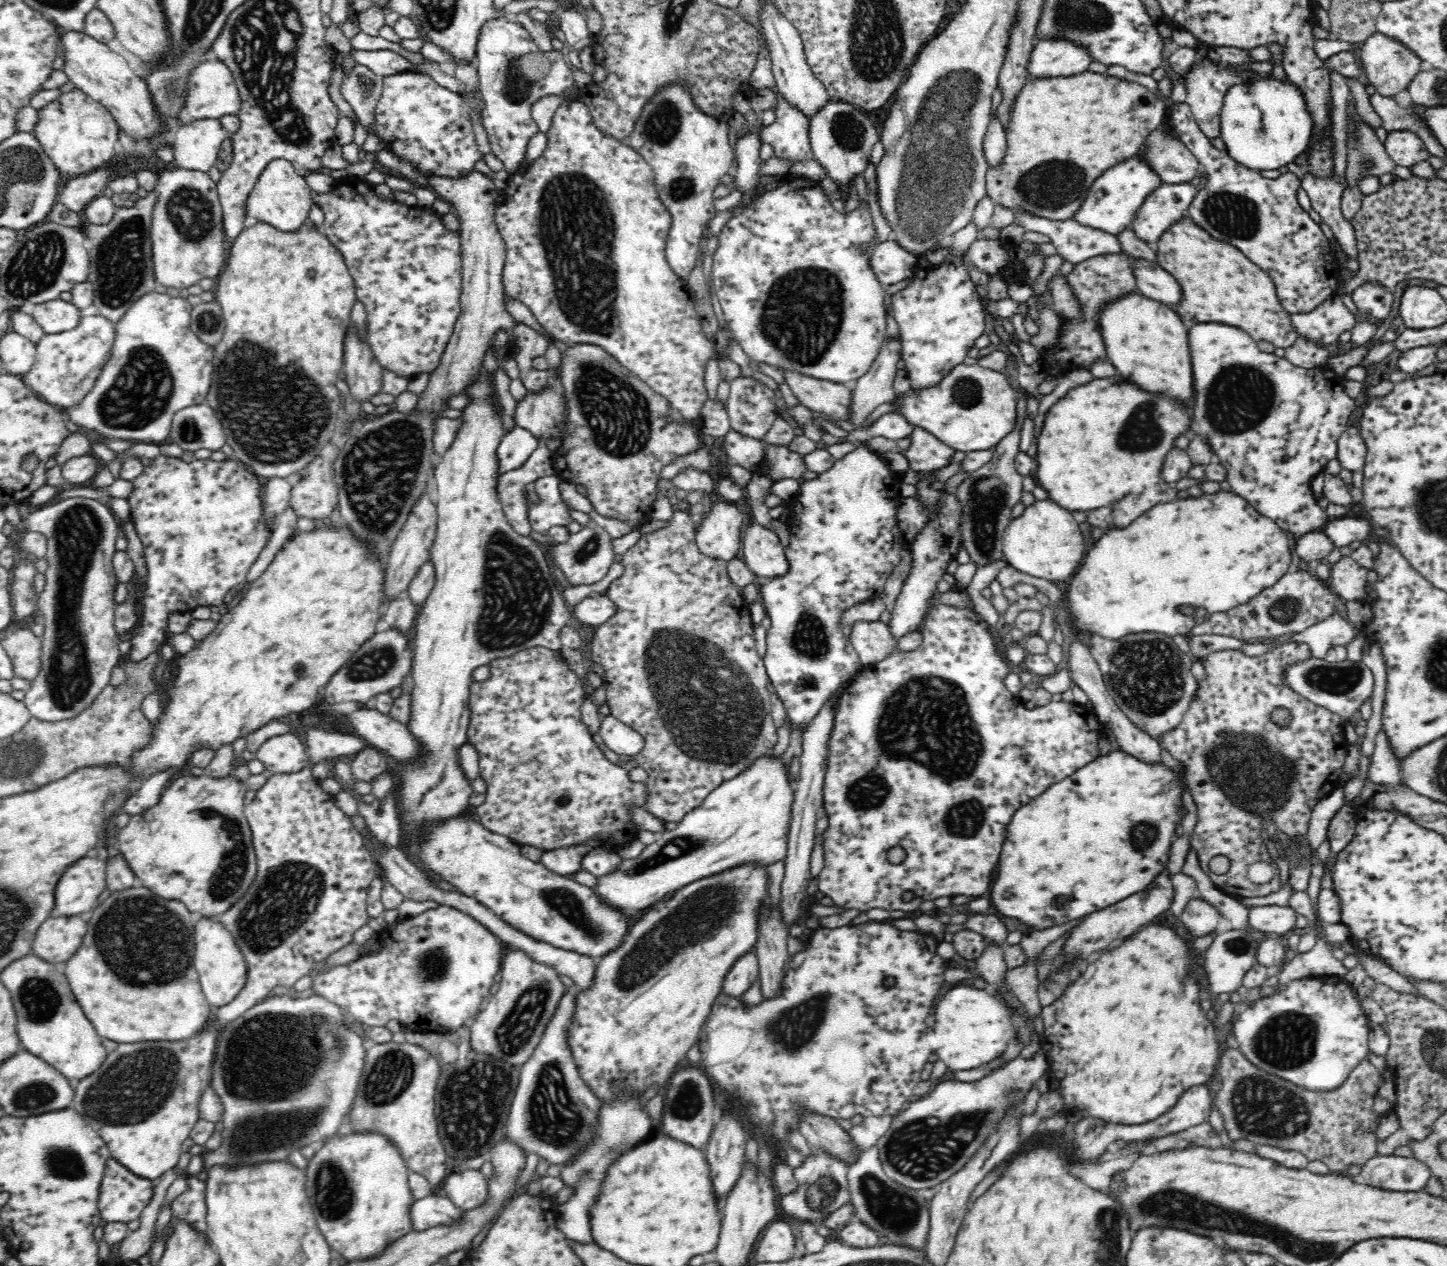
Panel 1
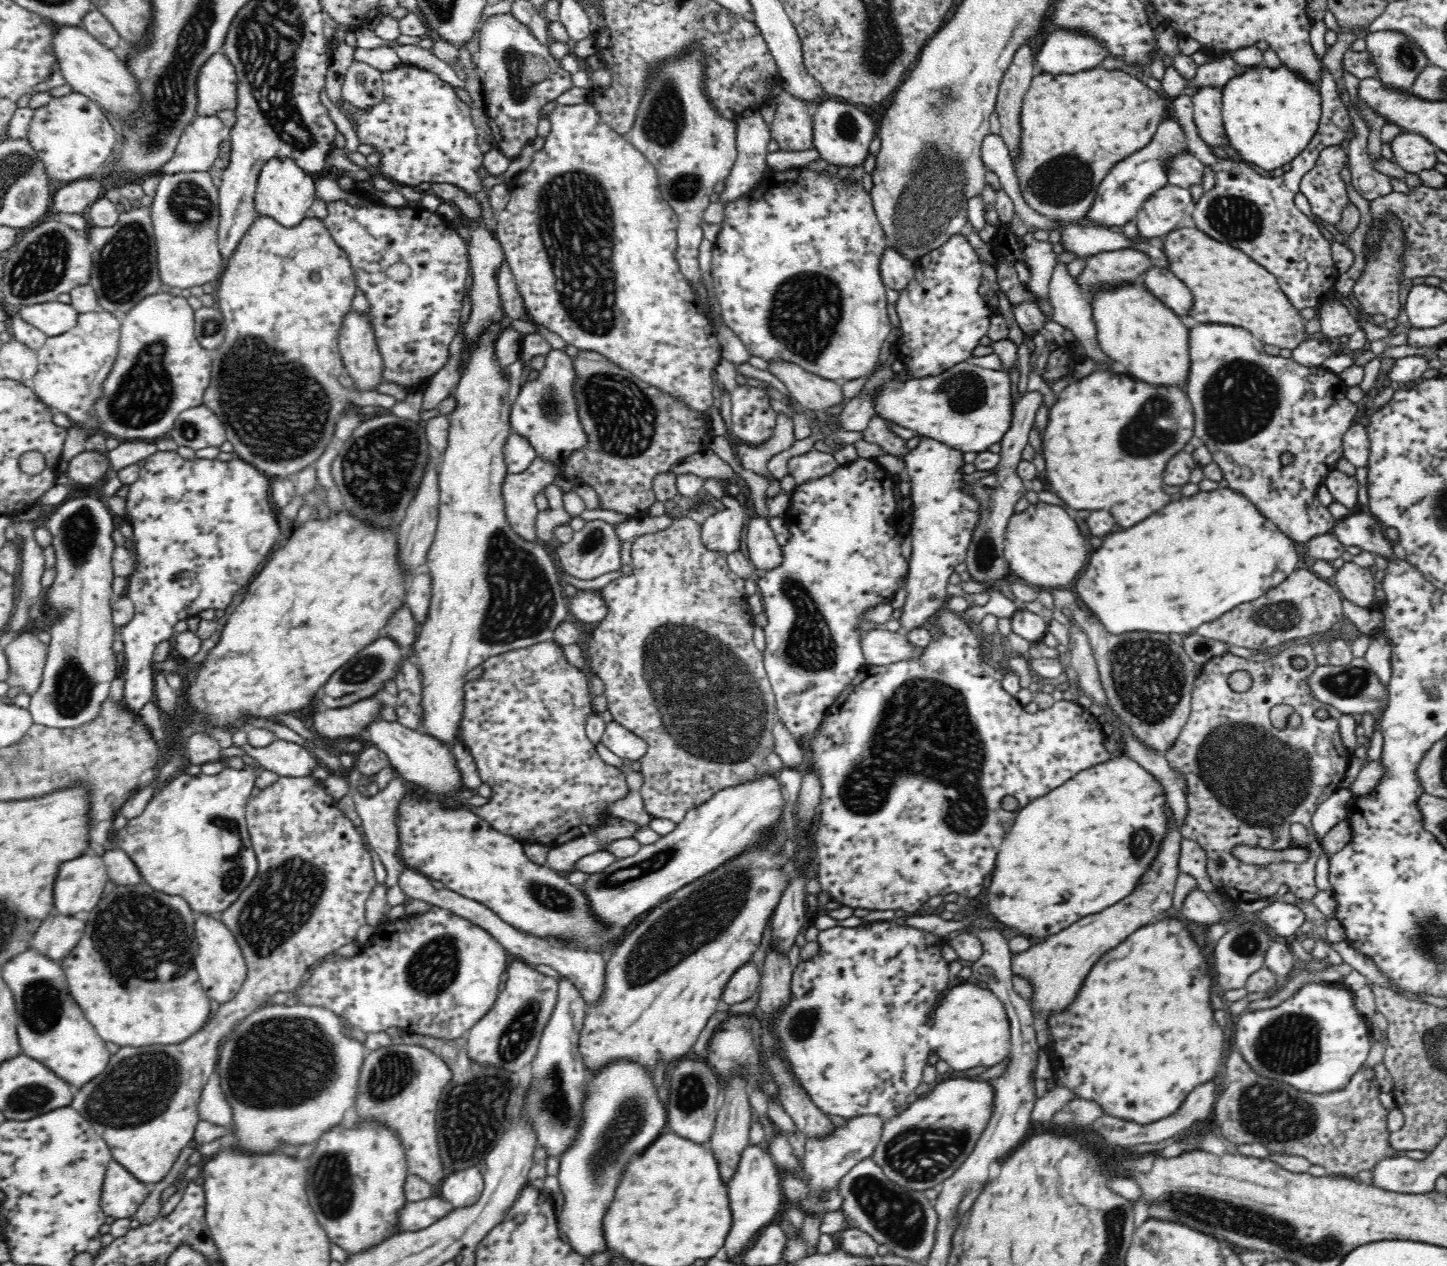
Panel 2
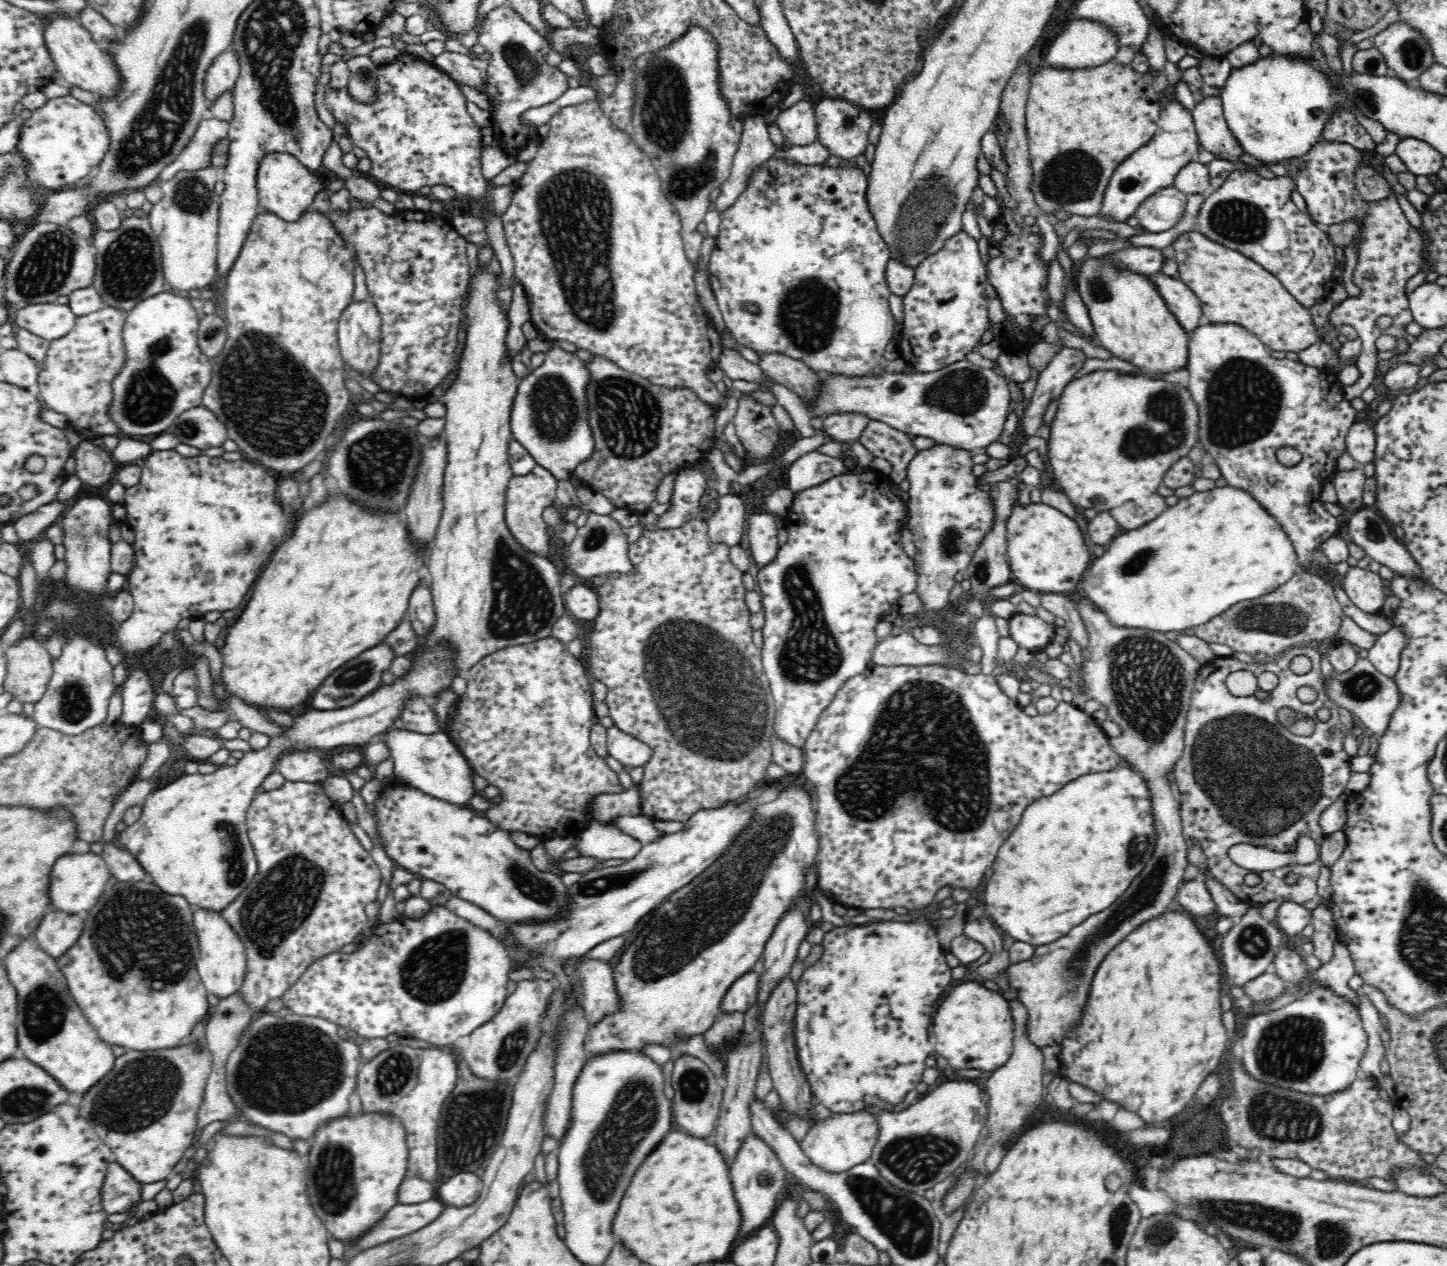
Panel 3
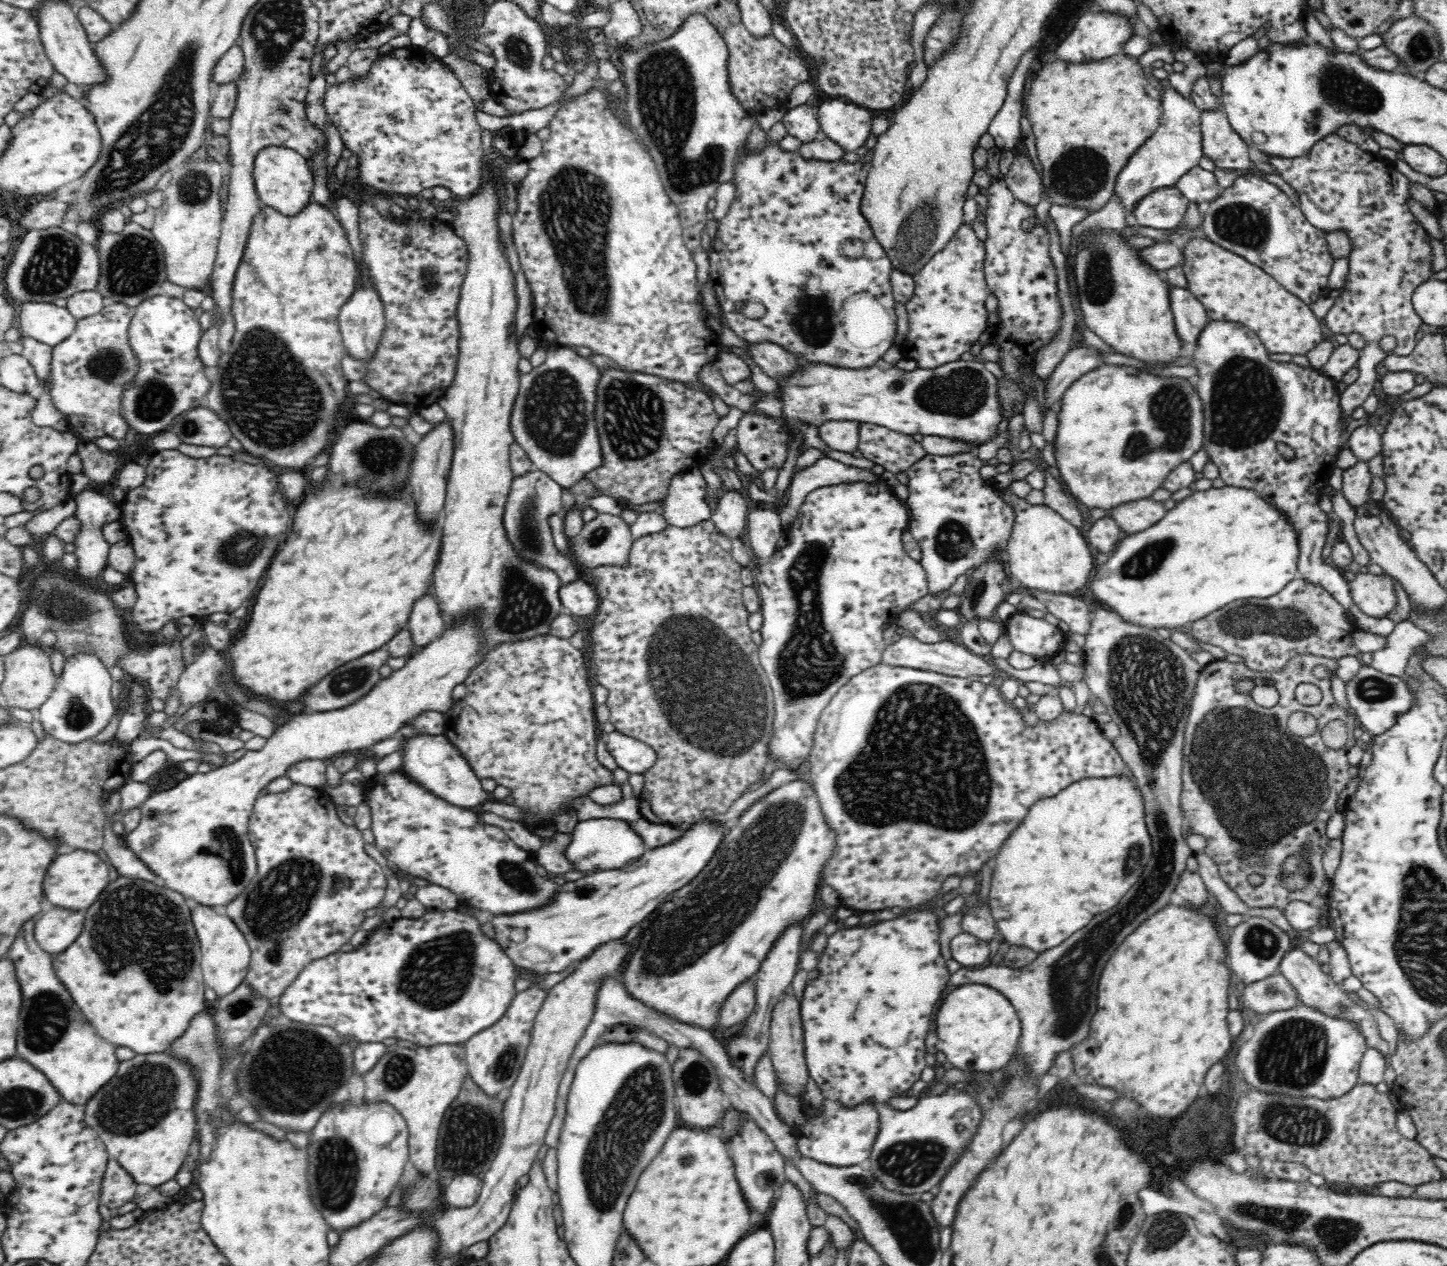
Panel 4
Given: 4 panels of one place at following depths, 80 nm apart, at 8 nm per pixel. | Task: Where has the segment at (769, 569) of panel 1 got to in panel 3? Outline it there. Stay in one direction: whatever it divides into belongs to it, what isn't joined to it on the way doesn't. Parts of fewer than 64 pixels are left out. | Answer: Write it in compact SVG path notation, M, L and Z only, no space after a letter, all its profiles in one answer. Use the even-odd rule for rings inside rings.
M758 513L748 516L748 542L750 542L751 556L755 568L762 568L776 558L780 544L778 544L779 518L770 513Z

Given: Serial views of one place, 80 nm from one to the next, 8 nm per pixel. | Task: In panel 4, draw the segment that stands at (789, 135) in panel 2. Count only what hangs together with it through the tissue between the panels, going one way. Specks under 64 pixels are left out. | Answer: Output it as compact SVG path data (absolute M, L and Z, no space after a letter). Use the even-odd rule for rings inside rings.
M806 103L790 109L782 121L787 128L787 134L800 138L804 143L812 142L822 136L818 117Z

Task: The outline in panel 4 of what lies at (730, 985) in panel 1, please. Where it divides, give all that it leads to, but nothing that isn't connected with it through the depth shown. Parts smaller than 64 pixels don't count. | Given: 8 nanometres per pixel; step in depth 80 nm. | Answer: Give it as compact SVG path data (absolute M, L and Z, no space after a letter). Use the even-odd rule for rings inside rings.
M746 983L736 988L728 1000L724 1001L719 1011L719 1022L715 1030L724 1032L727 1029L745 1025L755 1008L755 990L752 983Z

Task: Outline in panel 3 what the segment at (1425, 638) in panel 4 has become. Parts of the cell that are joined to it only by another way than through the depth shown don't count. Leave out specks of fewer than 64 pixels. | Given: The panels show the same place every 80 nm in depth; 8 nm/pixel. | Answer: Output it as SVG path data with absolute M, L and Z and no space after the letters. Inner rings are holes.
M1393 626L1387 634L1382 634L1376 644L1368 650L1367 659L1378 669L1378 672L1394 678L1400 670L1400 655L1410 644L1406 631Z

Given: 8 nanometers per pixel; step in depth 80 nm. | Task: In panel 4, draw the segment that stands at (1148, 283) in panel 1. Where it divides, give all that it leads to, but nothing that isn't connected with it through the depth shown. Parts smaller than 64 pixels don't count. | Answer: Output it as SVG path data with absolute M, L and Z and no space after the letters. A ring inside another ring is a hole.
M1171 286L1171 309L1175 318L1176 333L1180 343L1196 346L1200 333L1209 323L1207 310L1189 289Z

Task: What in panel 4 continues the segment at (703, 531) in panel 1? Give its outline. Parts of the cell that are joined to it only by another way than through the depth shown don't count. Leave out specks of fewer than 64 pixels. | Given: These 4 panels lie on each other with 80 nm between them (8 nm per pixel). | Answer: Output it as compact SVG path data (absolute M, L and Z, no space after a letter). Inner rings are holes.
M725 488L719 492L718 508L711 519L718 533L732 538L739 538L747 528L748 510L746 500L739 490Z

